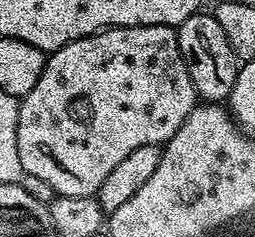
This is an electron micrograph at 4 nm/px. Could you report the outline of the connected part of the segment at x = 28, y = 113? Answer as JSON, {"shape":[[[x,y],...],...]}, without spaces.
{"shape":[[[110,26],[107,30],[99,30],[96,34],[75,40],[63,48],[52,51],[45,59],[45,70],[39,76],[35,88],[26,94],[19,102],[19,120],[17,121],[17,147],[19,160],[24,173],[39,176],[46,184],[51,184],[54,195],[57,196],[87,196],[96,195],[97,189],[107,180],[107,176],[135,148],[143,148],[143,144],[161,146],[168,142],[175,132],[191,116],[193,107],[198,105],[197,90],[191,84],[191,76],[187,72],[187,64],[183,64],[183,56],[179,52],[177,31],[172,26]]]}

